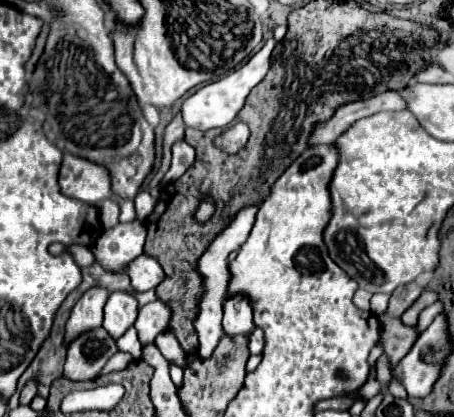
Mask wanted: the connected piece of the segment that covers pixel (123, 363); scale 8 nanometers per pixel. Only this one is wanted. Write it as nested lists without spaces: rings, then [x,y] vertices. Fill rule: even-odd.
[[[117,352],[107,361],[100,373],[100,376],[114,371],[121,371],[125,369],[132,361],[133,357],[130,354]]]

